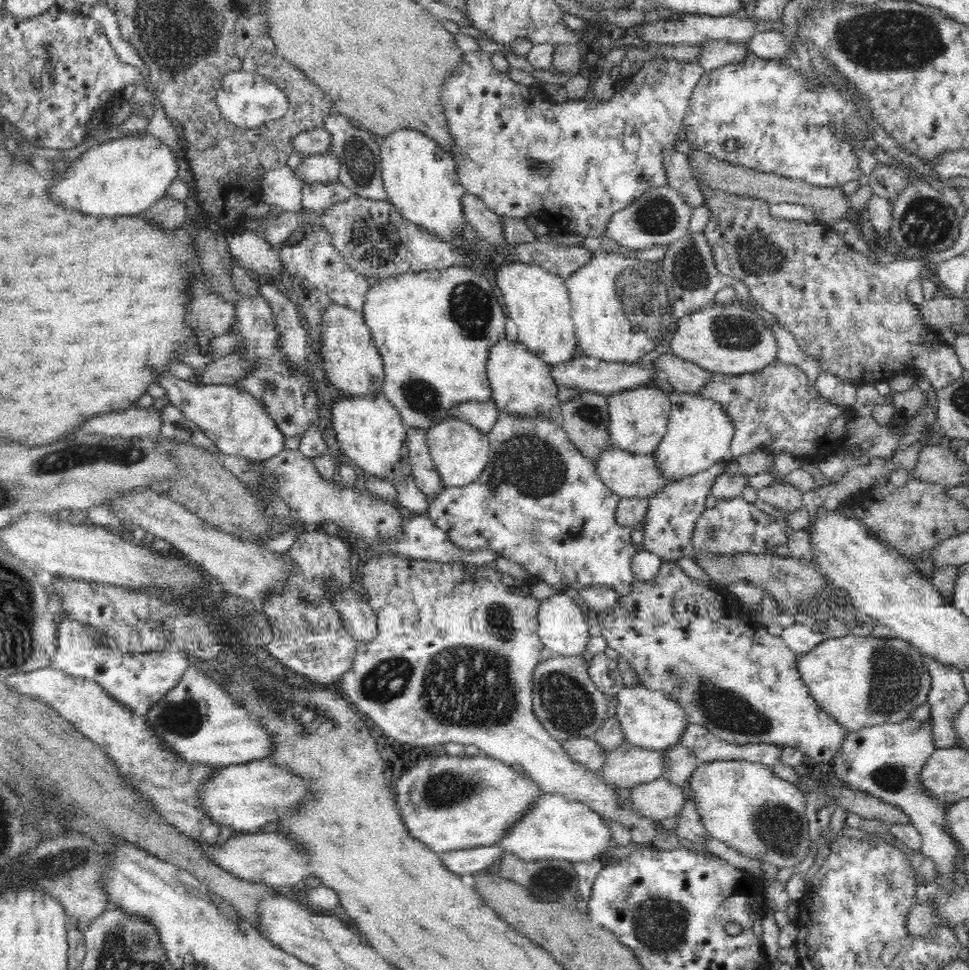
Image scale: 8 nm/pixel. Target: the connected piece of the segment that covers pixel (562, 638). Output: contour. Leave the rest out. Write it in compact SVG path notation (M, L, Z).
M564 592L556 593L543 600L539 614L538 635L542 643L553 655L564 657L588 657L591 640L590 623L588 623L580 600L569 597Z

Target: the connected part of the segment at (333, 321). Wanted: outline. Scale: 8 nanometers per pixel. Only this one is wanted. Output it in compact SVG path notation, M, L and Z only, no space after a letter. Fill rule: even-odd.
M334 304L322 314L324 346L320 356L325 376L345 398L378 395L386 382L384 361L374 344L372 331L366 324L363 311Z

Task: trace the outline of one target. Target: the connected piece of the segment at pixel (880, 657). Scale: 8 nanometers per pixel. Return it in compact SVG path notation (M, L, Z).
M848 633L830 638L812 653L800 656L799 668L819 706L850 732L907 720L916 708L928 702L932 689L926 658L894 635L876 638Z

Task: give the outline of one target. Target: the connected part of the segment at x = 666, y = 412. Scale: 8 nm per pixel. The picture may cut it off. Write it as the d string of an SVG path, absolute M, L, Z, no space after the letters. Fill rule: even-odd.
M655 385L616 392L608 396L611 438L617 449L643 455L654 454L664 441L664 434L670 422L670 410L669 394Z

